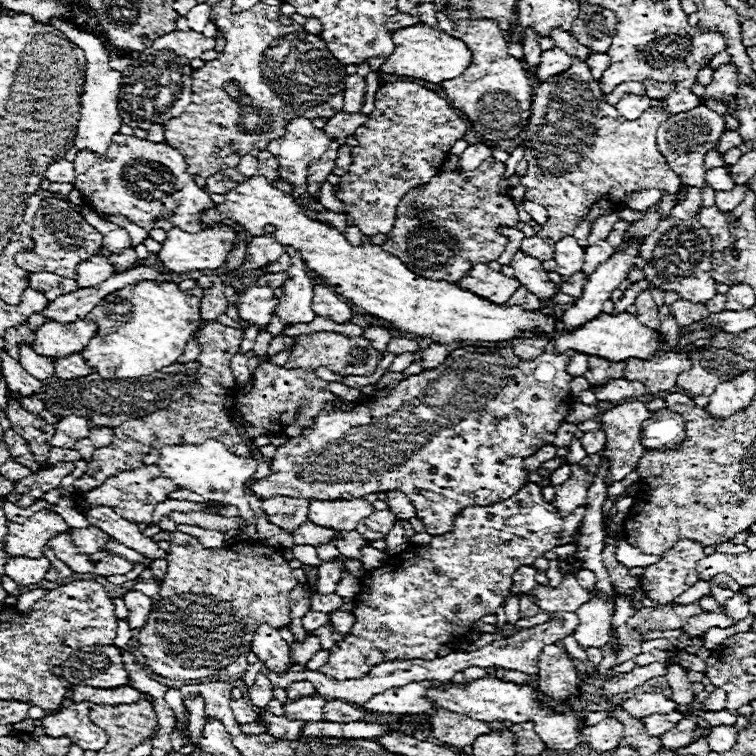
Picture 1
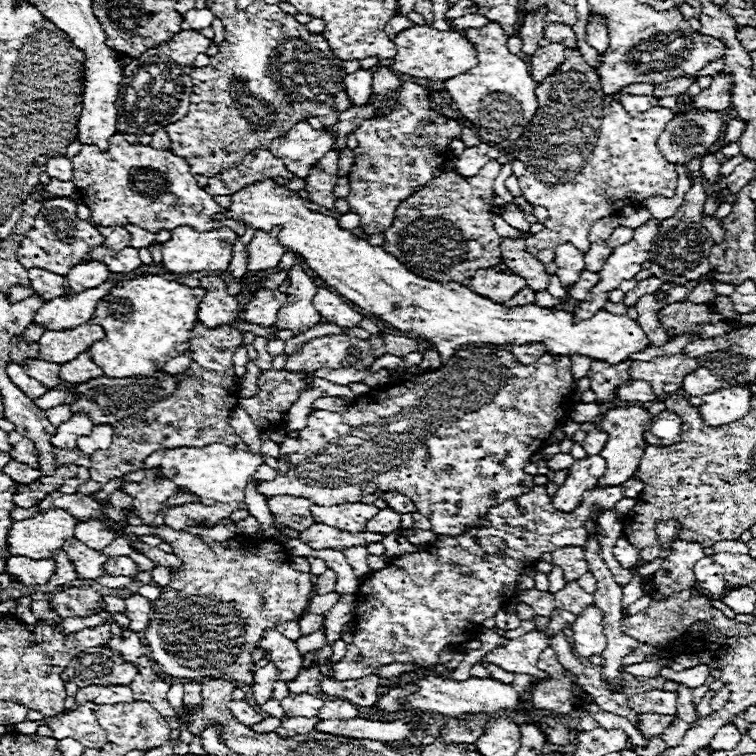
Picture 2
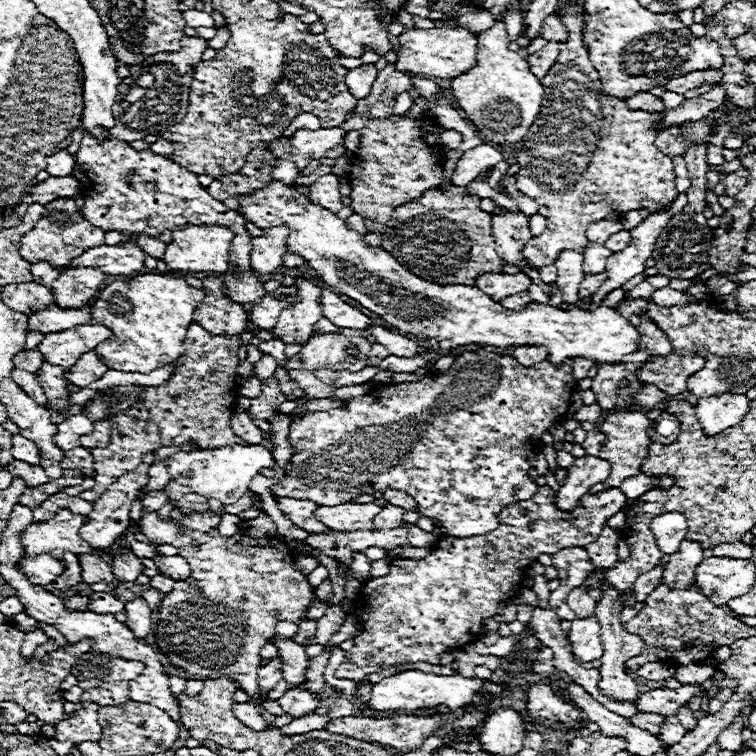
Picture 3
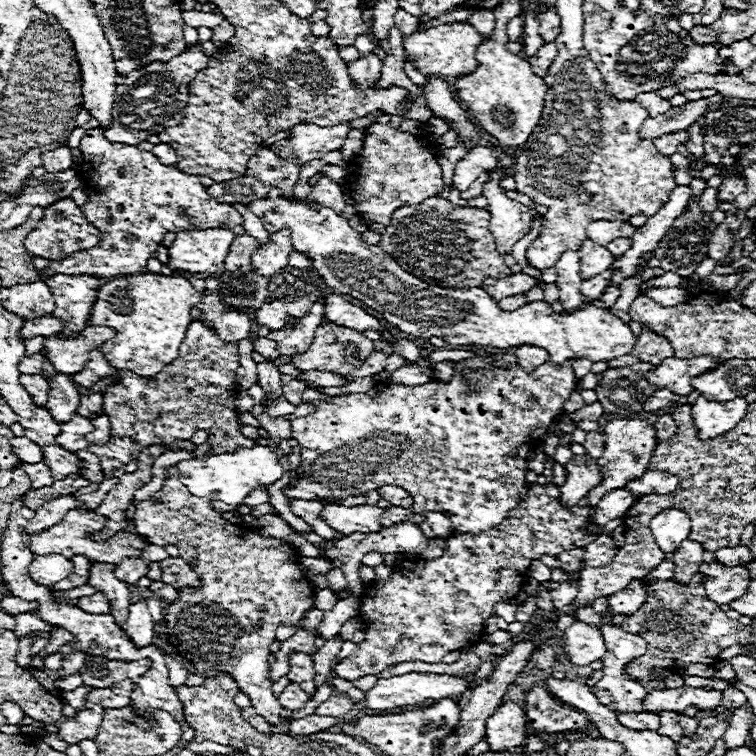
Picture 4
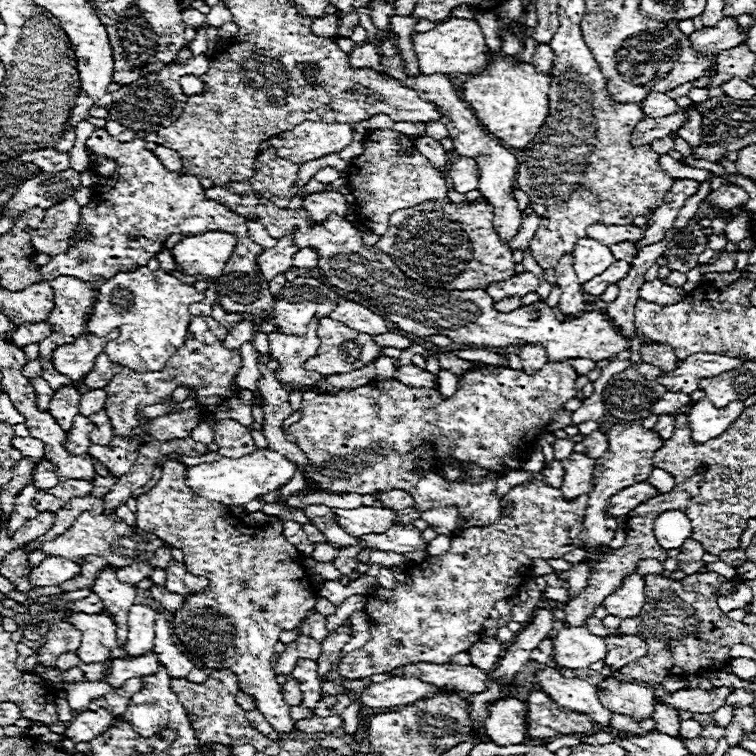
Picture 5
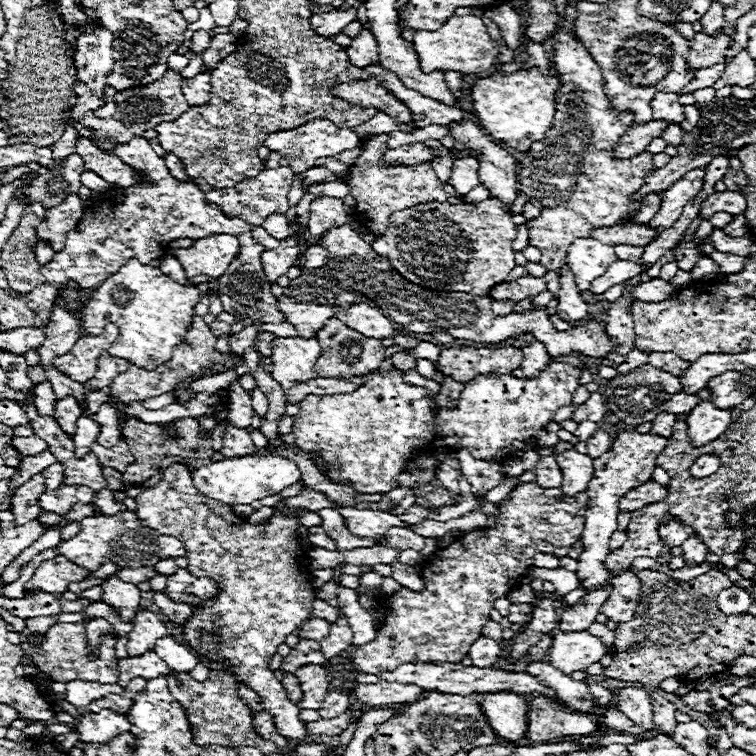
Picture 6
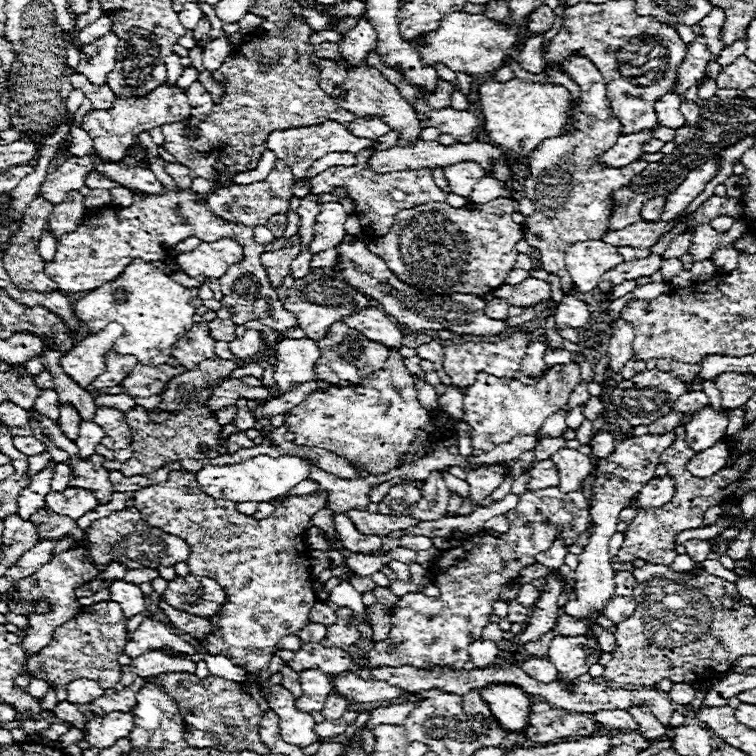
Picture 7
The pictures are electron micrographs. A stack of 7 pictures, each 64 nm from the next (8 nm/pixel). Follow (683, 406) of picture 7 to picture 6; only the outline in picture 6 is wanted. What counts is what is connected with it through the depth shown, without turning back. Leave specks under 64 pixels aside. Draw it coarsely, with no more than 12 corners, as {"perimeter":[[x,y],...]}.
{"perimeter":[[676,394],[672,400],[664,402],[662,412],[686,414],[702,398],[698,394]]}

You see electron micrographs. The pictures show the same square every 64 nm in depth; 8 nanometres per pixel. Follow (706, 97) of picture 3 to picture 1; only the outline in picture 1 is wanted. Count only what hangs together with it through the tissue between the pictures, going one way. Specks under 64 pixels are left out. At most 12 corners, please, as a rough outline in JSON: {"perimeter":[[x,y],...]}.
{"perimeter":[[730,64],[714,70],[700,96],[728,102],[736,96],[738,72]]}

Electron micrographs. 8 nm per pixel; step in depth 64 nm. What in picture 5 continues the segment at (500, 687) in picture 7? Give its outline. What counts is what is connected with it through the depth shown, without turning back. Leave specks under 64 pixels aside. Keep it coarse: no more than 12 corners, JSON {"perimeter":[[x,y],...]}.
{"perimeter":[[526,702],[490,704],[484,728],[494,744],[526,740]]}

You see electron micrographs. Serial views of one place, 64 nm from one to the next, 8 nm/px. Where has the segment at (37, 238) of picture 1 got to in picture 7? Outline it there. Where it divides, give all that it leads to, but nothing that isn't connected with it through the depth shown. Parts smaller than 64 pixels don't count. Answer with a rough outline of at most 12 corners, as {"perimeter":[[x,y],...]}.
{"perimeter":[[68,192],[46,230],[56,238],[74,232],[86,212],[84,196]]}

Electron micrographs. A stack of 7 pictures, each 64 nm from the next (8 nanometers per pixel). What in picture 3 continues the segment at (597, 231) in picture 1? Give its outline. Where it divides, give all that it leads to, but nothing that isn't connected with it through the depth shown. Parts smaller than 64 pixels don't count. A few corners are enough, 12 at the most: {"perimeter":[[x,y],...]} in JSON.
{"perimeter":[[598,220],[588,226],[590,242],[604,244],[624,230],[618,220]]}

